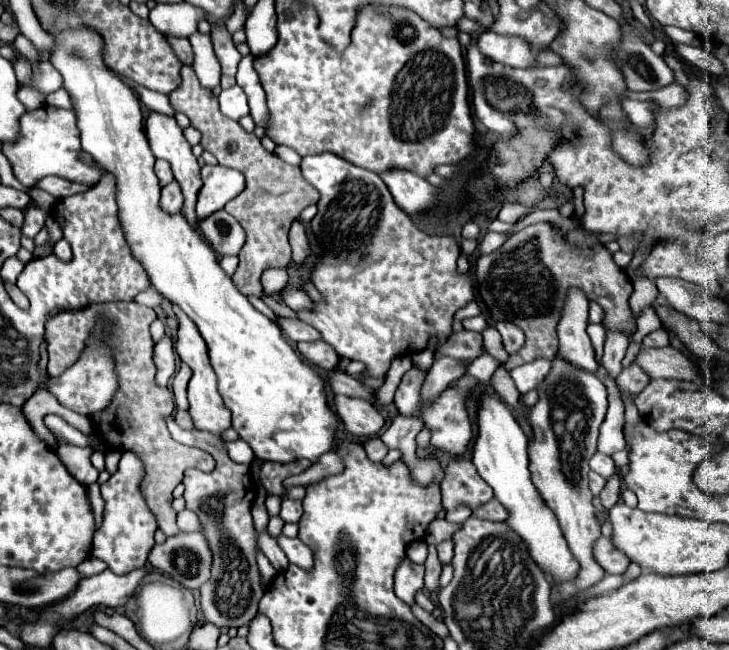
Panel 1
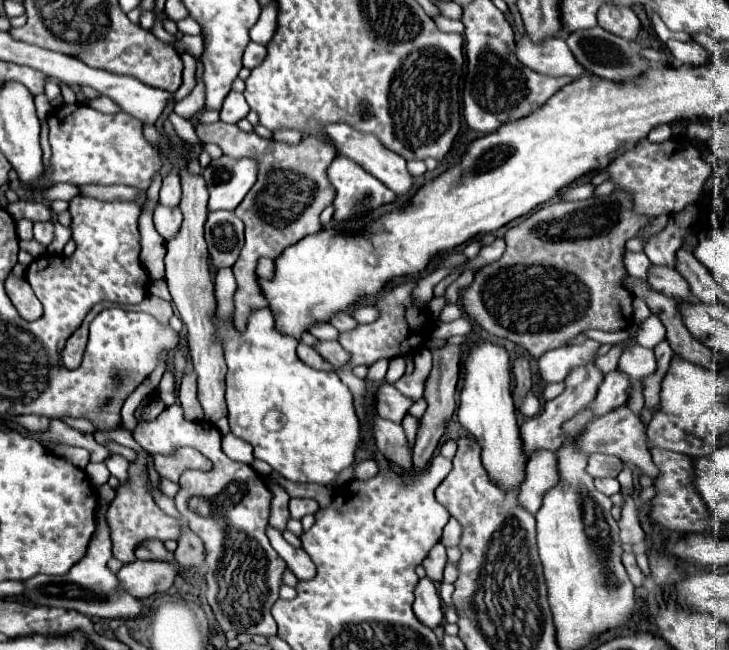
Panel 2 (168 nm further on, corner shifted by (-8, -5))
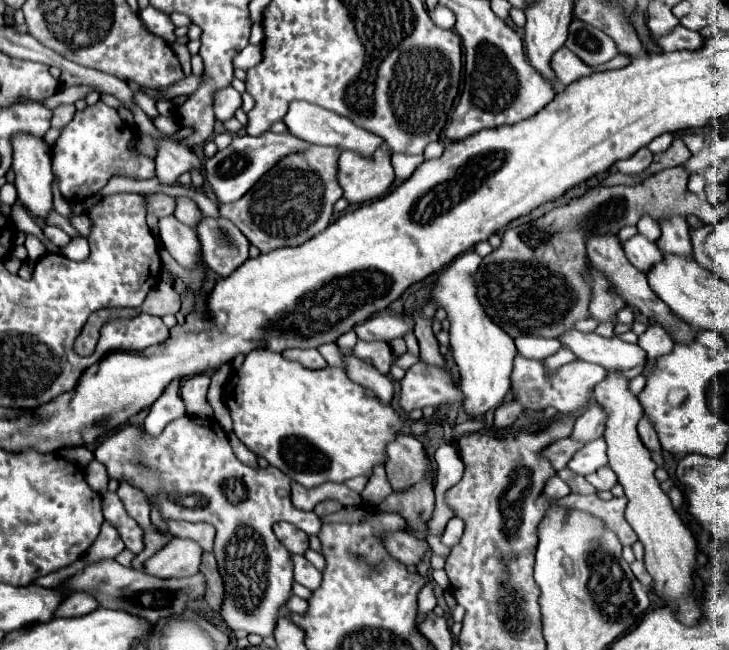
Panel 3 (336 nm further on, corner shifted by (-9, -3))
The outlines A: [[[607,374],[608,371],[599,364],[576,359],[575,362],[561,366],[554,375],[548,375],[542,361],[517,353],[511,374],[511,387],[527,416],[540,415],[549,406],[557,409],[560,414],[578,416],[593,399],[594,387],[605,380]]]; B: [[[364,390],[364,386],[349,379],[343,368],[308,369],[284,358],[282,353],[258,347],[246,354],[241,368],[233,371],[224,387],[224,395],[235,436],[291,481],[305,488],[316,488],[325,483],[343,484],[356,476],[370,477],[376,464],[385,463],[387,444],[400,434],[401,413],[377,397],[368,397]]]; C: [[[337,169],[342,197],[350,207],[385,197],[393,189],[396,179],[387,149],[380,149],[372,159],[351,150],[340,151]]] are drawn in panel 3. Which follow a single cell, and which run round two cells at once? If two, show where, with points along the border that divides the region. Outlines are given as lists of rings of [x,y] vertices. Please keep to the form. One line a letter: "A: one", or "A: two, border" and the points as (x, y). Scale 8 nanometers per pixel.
A: one
B: one
C: one

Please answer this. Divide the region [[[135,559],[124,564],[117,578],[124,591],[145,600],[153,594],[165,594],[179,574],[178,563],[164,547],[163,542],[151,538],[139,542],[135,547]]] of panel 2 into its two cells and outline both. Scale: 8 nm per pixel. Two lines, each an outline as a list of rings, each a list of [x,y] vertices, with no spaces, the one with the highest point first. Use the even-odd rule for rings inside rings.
[[[151,538],[139,542],[135,547],[135,559],[137,560],[167,560],[173,562],[176,567],[179,567],[175,562],[174,556],[164,547],[163,542],[157,538]]]
[[[137,560],[124,564],[117,578],[124,591],[145,600],[153,594],[165,594],[179,574],[178,567],[167,560]]]

